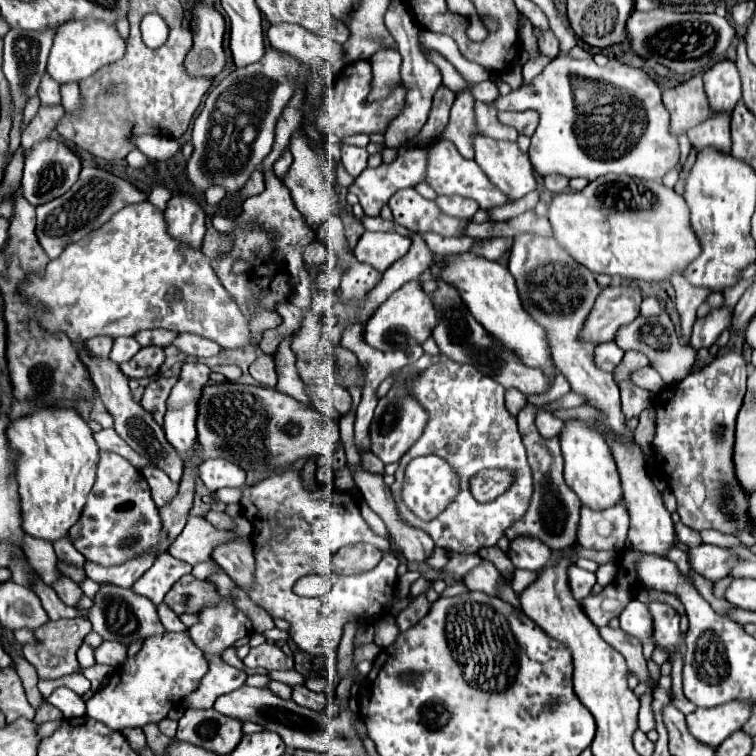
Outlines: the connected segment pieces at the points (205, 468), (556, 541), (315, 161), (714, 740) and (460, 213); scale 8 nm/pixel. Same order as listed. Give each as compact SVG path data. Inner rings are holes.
M208 459L198 467L198 477L214 493L222 487L242 487L246 471L226 459Z
M526 405L516 415L516 419L518 419L518 429L520 429L522 441L524 441L526 451L528 451L528 465L530 465L532 475L534 475L534 495L532 495L532 509L528 509L526 521L520 519L520 523L514 523L508 529L506 537L510 541L514 541L516 537L536 537L544 545L548 545L552 551L568 549L578 539L582 503L580 503L578 495L564 481L564 461L562 461L558 437L546 441L538 433L538 429L534 425L534 419L536 419L536 407L534 405Z
M294 131L290 137L290 151L294 155L294 163L290 165L286 177L284 177L284 185L290 189L292 201L296 205L296 209L302 213L302 217L306 219L310 229L318 229L322 223L326 223L332 215L340 215L342 207L338 201L336 191L324 181L322 175L322 161L318 159L318 155L310 149L308 145L308 137L304 131Z
M732 701L714 709L696 709L686 715L690 735L702 745L716 749L726 737L736 733L750 715L750 707L754 703L748 701Z
M436 197L436 205L440 207L440 211L444 215L462 219L462 221L470 221L472 215L478 211L476 203L472 203L472 199L460 199L460 197Z

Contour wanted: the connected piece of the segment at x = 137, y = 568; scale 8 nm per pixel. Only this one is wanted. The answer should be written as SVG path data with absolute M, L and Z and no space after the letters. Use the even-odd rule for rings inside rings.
M132 559L132 563L124 563L120 567L94 567L92 563L84 565L86 575L98 585L116 585L130 589L150 567L154 559Z

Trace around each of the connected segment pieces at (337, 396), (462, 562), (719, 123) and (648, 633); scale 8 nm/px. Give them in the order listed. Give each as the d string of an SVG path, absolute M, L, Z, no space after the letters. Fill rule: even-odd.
M334 387L332 395L334 395L334 405L336 405L338 413L340 413L340 415L348 413L348 411L350 411L350 407L352 407L350 393L348 393L348 391L344 391L344 387Z
M450 553L450 563L444 567L444 571L448 573L458 573L458 575L466 575L470 569L478 567L482 563L480 555L468 555L468 553Z
M710 115L700 127L688 133L688 139L696 153L706 147L712 147L720 153L730 153L730 117L728 115Z
M632 599L626 609L620 613L620 627L628 631L630 635L636 635L642 639L644 657L650 659L655 649L652 641L652 621L648 619L648 609L642 601Z

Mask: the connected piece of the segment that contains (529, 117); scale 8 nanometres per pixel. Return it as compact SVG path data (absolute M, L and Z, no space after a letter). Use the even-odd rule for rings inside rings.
M522 111L522 113L498 113L498 119L506 125L512 125L522 135L532 135L538 125L538 115L534 111Z

